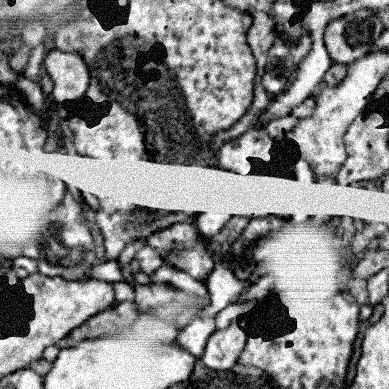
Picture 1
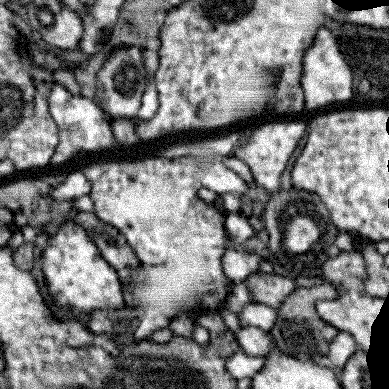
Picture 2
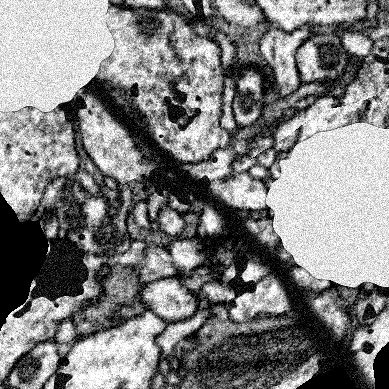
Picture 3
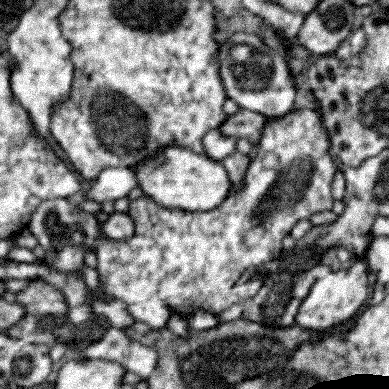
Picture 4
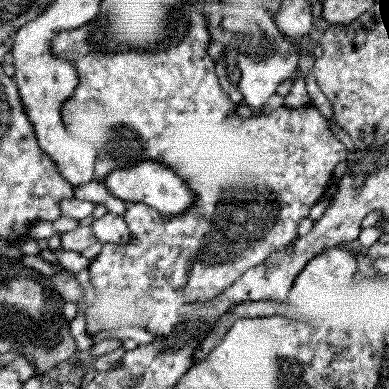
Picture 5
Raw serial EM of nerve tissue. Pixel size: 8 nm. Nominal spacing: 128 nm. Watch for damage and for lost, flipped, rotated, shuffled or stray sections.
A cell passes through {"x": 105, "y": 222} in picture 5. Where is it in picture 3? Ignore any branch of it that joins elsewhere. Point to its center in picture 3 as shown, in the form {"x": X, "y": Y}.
{"x": 170, "y": 221}

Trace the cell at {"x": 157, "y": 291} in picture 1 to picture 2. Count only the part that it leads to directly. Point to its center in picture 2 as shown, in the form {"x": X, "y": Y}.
{"x": 271, "y": 290}

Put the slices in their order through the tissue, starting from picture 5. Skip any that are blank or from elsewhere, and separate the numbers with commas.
5, 4, 2, 3, 1

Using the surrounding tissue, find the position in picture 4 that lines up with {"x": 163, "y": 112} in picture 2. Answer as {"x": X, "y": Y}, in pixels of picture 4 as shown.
{"x": 224, "y": 106}

